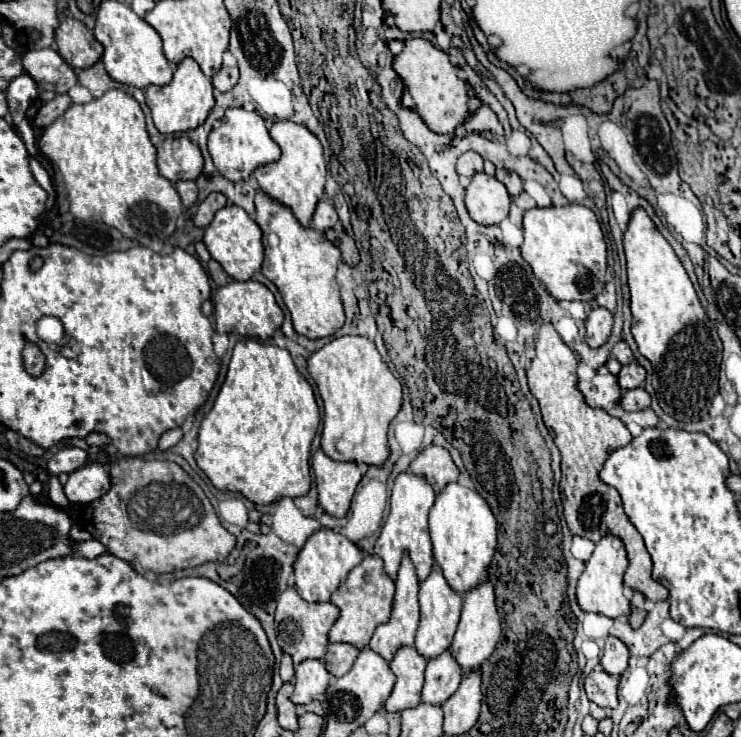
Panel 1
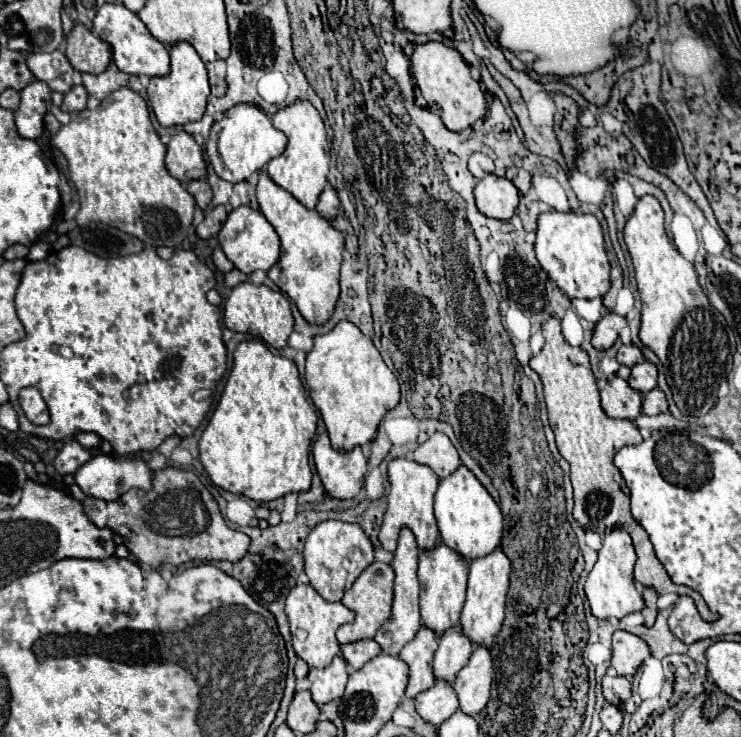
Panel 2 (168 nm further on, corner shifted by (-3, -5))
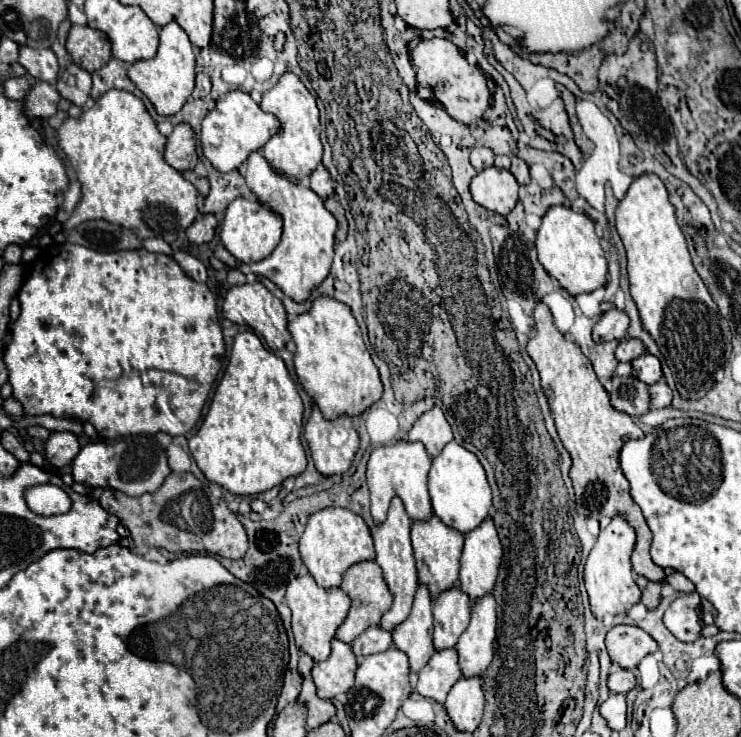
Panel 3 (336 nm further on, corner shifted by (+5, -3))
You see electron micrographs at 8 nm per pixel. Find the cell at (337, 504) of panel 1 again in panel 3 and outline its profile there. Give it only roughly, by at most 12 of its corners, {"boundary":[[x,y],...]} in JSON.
{"boundary":[[314,408],[304,438],[320,474],[348,472],[358,450],[350,418]]}

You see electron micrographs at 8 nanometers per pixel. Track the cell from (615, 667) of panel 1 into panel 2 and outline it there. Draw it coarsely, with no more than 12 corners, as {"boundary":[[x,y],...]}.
{"boundary":[[626,630],[612,636],[612,668],[634,676],[648,644]]}

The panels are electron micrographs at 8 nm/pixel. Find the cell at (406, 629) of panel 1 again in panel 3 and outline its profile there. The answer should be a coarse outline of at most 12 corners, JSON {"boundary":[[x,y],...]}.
{"boundary":[[400,498],[372,534],[394,596],[380,628],[408,618],[418,590],[412,520]]}

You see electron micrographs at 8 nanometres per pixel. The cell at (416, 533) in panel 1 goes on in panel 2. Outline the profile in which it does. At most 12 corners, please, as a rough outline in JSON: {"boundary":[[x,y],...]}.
{"boundary":[[392,458],[388,508],[378,534],[394,552],[400,528],[434,548],[438,476],[430,466]]}

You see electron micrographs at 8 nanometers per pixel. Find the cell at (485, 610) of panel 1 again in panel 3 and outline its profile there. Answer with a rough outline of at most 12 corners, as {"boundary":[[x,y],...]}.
{"boundary":[[488,518],[468,532],[460,590],[492,594],[502,544]]}

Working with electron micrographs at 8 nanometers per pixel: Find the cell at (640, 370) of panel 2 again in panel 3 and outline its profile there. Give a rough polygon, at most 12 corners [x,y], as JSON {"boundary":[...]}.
{"boundary":[[648,352],[632,360],[632,376],[648,386],[662,378],[660,360]]}

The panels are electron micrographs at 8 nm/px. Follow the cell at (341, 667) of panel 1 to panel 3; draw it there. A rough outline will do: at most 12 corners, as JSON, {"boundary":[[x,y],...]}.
{"boundary":[[380,626],[364,630],[350,646],[356,658],[384,652],[392,634]]}

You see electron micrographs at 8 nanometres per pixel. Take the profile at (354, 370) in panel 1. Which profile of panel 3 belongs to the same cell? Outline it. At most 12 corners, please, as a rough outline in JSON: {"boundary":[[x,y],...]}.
{"boundary":[[316,298],[288,330],[326,420],[382,398],[350,308]]}

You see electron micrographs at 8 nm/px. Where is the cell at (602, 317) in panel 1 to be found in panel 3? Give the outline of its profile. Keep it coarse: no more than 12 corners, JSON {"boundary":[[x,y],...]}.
{"boundary":[[616,308],[604,312],[592,330],[594,342],[622,340],[628,316]]}

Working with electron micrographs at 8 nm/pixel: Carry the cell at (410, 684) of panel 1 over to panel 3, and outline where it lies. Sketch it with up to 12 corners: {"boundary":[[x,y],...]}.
{"boundary":[[418,586],[394,646],[418,674],[434,654],[432,600]]}

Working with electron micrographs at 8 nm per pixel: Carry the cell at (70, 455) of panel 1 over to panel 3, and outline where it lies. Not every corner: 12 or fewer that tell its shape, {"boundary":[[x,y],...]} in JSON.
{"boundary":[[52,432],[46,460],[68,466],[80,444],[70,432]]}

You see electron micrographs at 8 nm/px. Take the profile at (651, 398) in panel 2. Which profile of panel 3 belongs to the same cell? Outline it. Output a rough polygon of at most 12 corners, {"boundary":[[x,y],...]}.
{"boundary":[[664,380],[650,386],[650,406],[666,408],[672,392]]}

